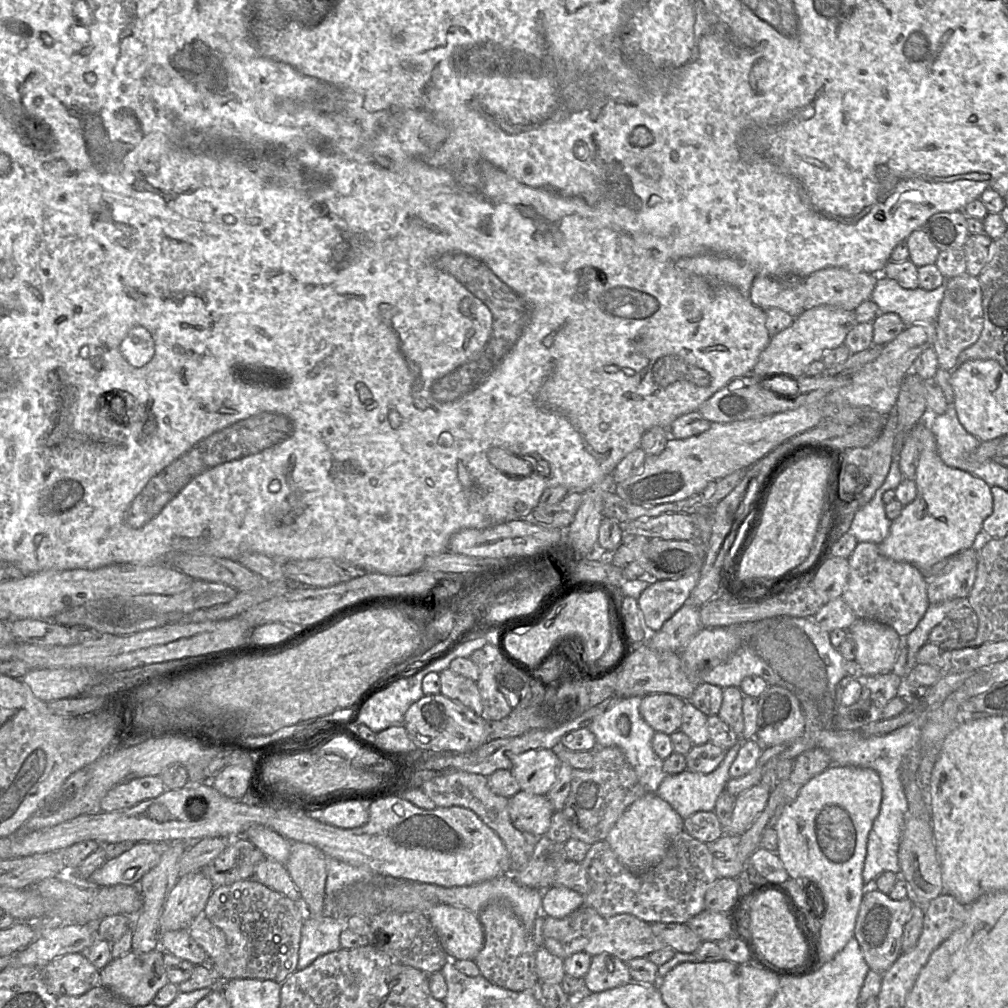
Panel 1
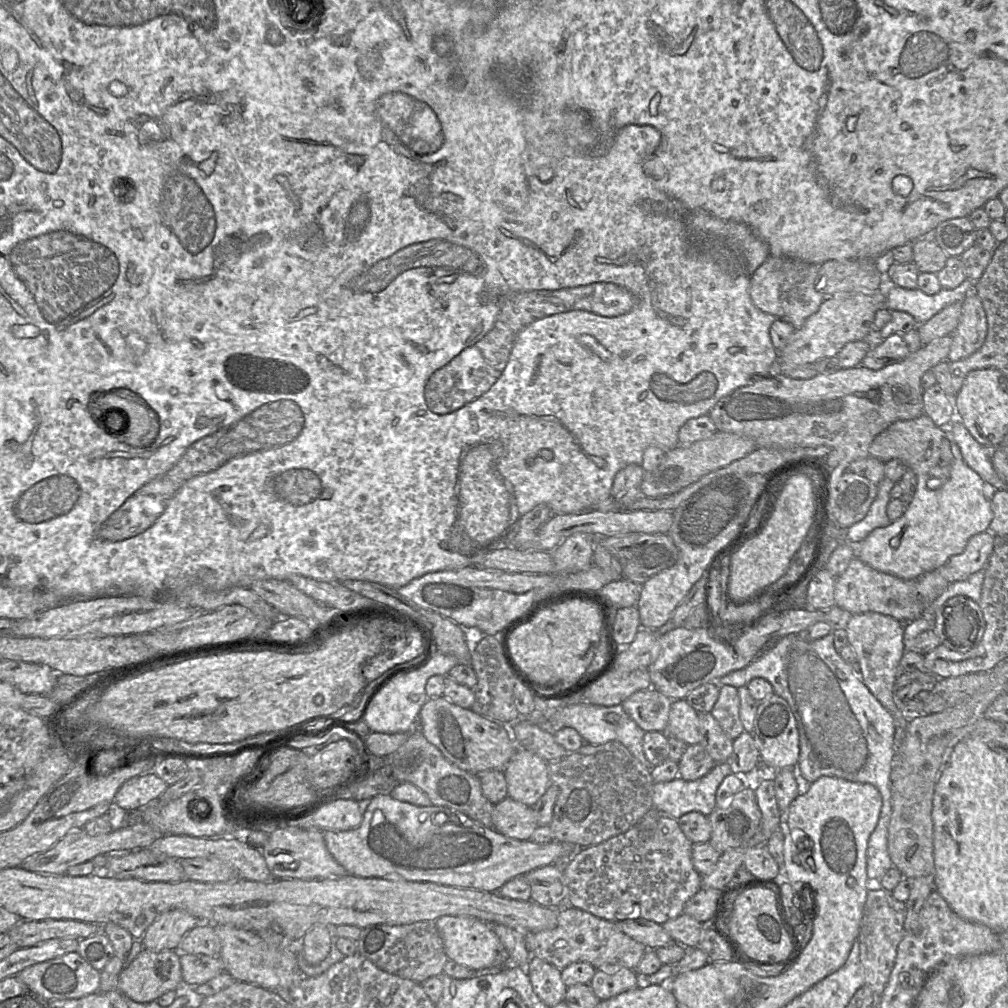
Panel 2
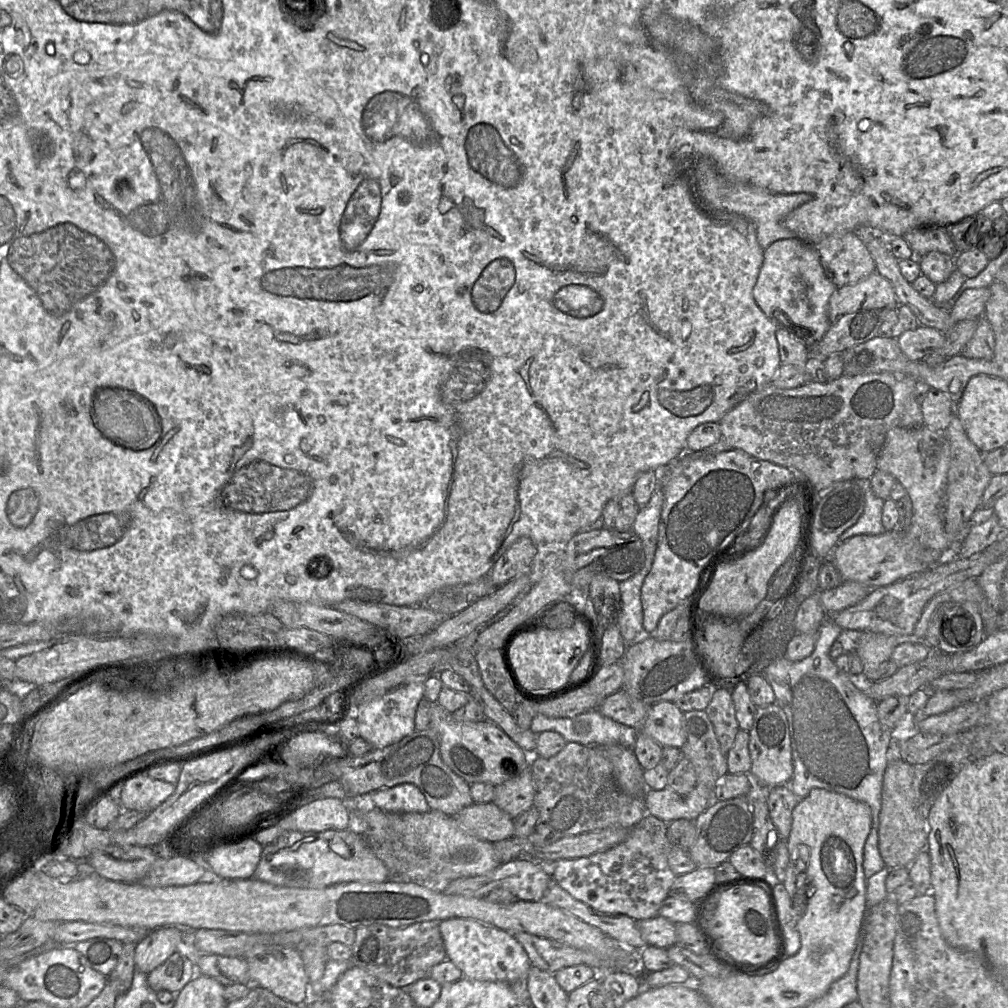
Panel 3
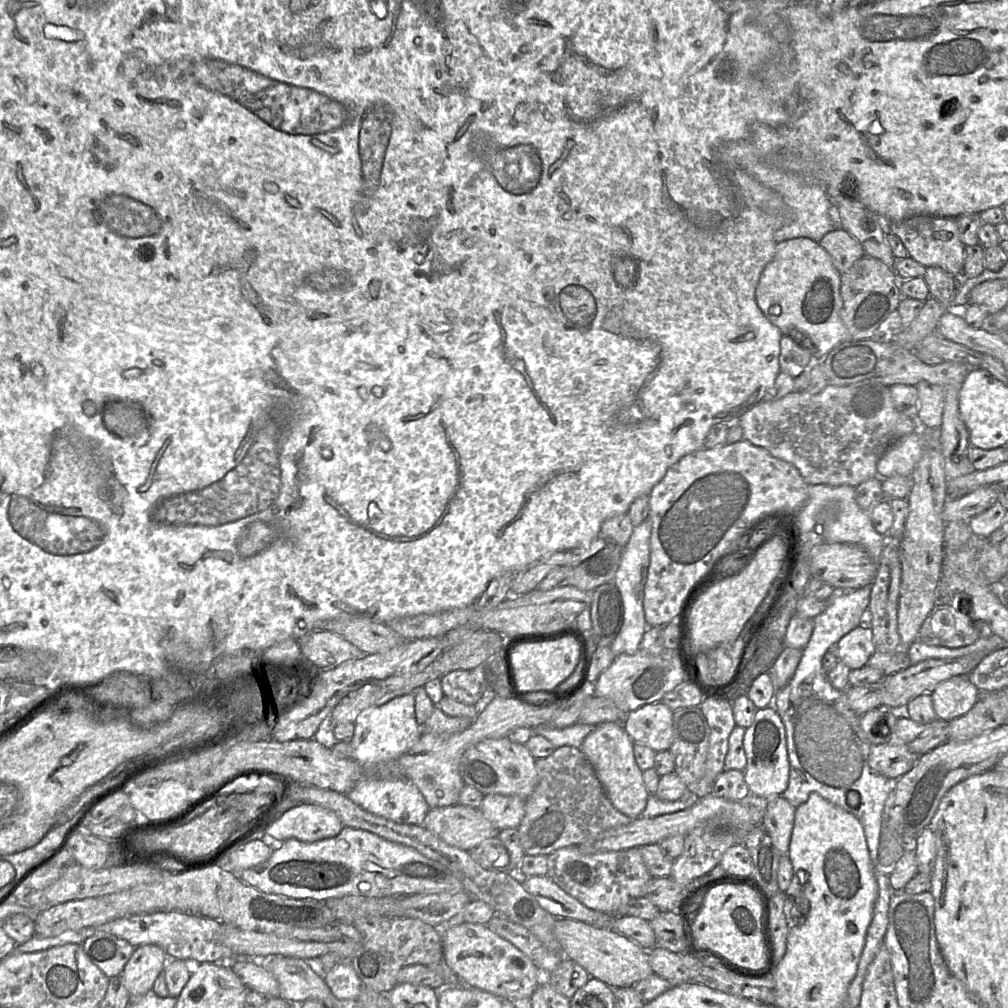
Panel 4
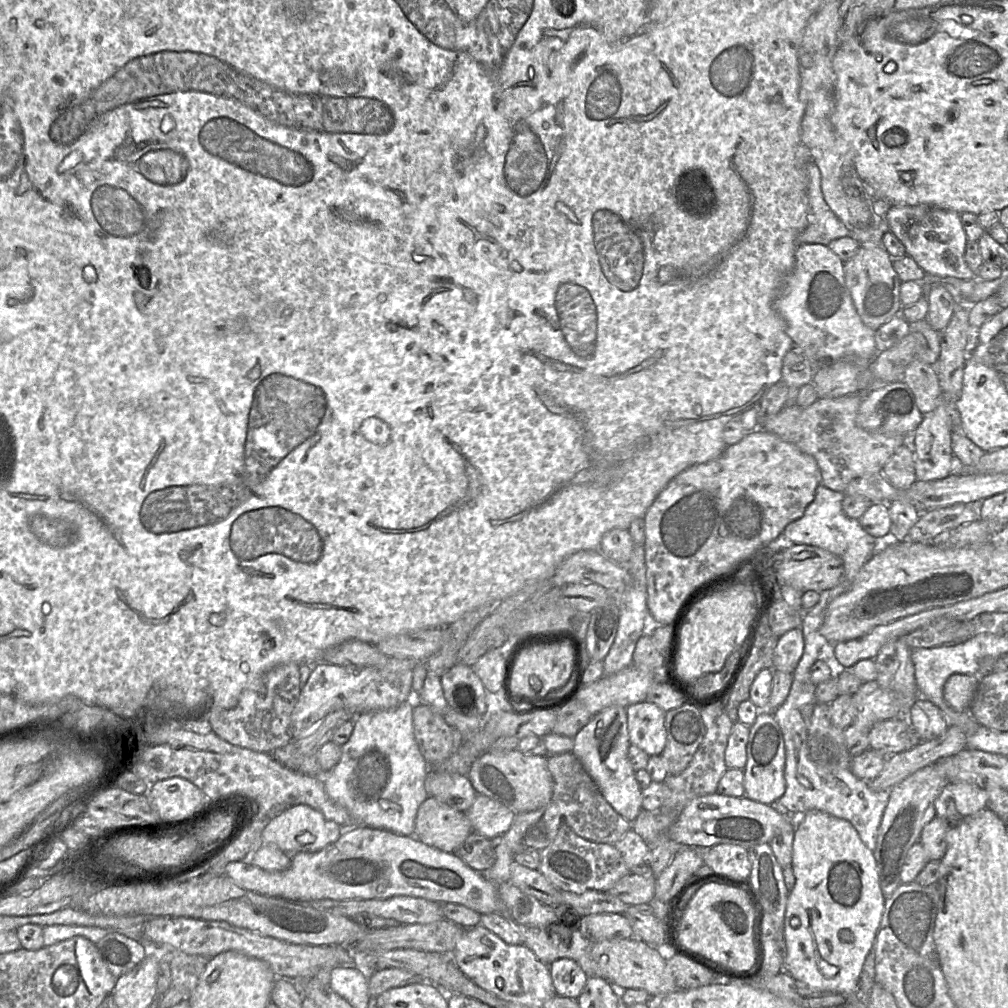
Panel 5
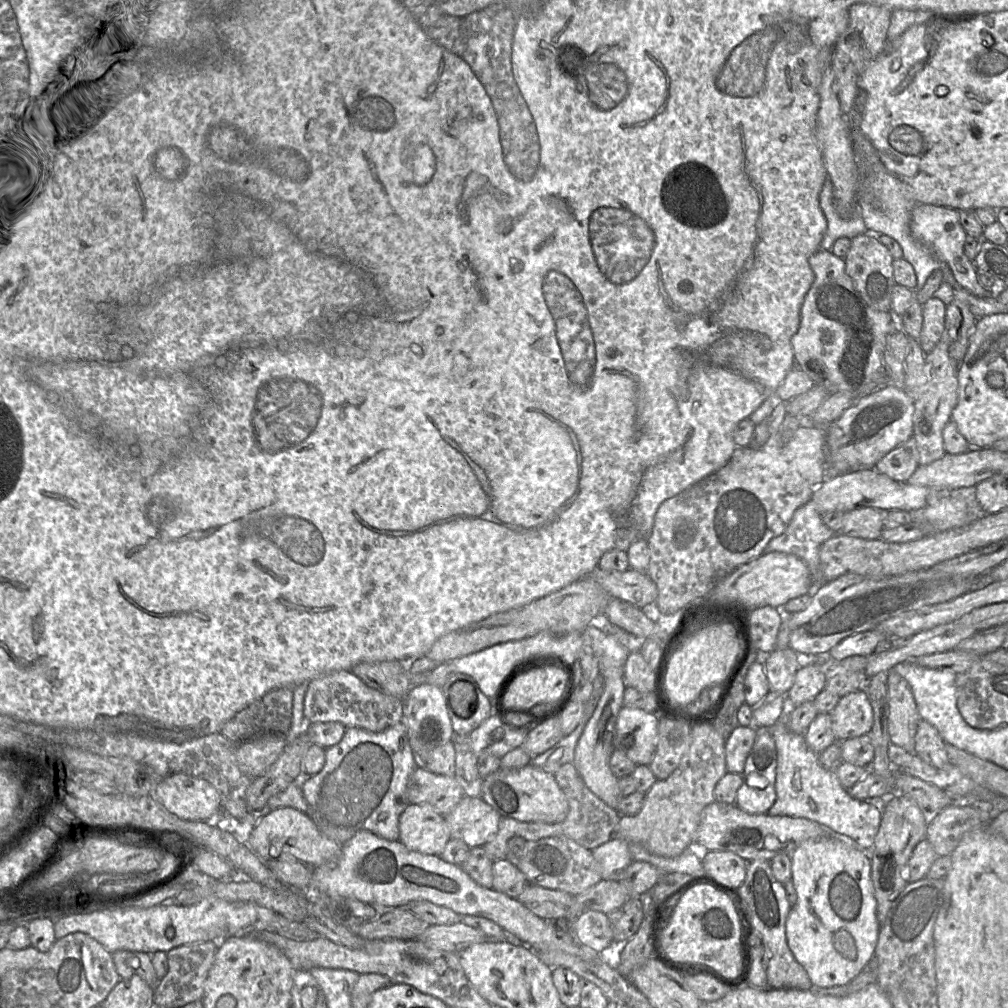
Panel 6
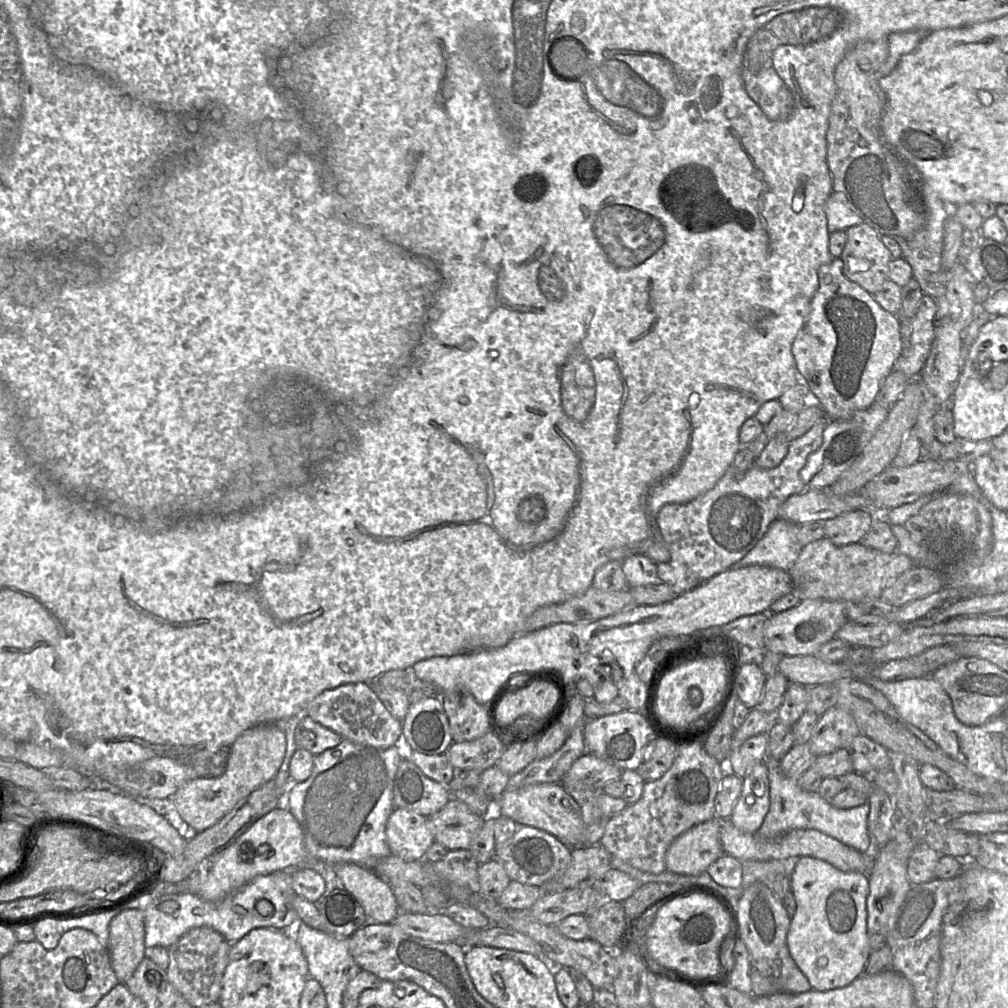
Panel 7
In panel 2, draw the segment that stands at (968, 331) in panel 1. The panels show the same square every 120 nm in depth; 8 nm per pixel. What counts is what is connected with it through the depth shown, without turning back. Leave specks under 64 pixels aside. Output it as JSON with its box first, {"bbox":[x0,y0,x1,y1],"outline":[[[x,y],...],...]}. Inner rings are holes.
{"bbox":[948,292,987,362],"outline":[[[975,292],[962,300],[957,327],[951,333],[952,343],[948,362],[966,358],[978,351],[987,335],[987,318],[983,304]]]}

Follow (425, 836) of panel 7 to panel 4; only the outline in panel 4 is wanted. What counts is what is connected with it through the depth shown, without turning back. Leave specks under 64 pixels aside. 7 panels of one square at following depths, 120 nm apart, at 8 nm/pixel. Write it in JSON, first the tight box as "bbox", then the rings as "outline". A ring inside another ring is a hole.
{"bbox":[423,804,498,852],"outline":[[[460,804],[429,808],[423,826],[448,845],[467,852],[498,834],[479,809]]]}

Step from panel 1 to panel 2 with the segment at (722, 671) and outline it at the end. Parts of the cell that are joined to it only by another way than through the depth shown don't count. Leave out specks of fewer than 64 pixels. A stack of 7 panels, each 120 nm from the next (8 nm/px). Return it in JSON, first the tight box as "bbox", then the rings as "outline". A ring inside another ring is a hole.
{"bbox":[709,632,895,886],"outline":[[[833,632],[815,641],[805,641],[797,634],[784,636],[747,667],[709,682],[716,684],[719,689],[723,685],[740,688],[747,686],[754,678],[763,678],[772,685],[775,694],[788,702],[799,733],[800,755],[796,769],[803,785],[809,785],[820,777],[828,776],[850,782],[869,783],[879,790],[882,808],[878,823],[869,837],[866,868],[871,886],[880,886],[879,879],[894,867],[888,852],[888,826],[892,814],[890,774],[894,757],[895,727],[888,711],[872,695],[863,681],[854,676],[851,664],[846,663],[836,651],[833,639]]]}

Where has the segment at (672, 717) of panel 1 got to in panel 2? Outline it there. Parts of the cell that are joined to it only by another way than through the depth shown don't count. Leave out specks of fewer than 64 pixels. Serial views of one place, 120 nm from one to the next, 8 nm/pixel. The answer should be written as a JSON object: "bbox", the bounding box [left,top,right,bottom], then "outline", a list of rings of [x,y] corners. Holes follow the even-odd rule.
{"bbox":[621,689,672,732],"outline":[[[653,689],[639,690],[621,705],[644,731],[665,732],[672,699]]]}

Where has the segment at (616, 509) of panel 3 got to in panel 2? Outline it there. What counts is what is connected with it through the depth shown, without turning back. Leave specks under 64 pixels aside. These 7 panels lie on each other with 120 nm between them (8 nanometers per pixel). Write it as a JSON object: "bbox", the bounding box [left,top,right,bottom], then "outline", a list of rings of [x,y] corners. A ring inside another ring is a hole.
{"bbox":[611,464,645,510],"outline":[[[629,464],[622,468],[614,477],[611,497],[620,510],[629,510],[632,503],[645,497],[641,491],[644,470],[640,464]]]}

